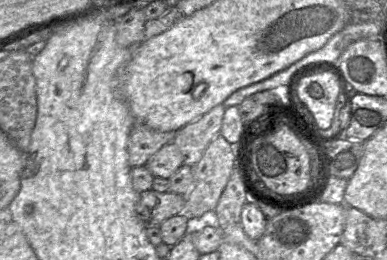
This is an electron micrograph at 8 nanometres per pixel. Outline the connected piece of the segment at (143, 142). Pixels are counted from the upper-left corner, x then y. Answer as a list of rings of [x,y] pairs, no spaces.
[[[136,121],[128,141],[128,155],[131,168],[146,165],[152,155],[164,145],[173,142],[175,132],[156,131]]]

